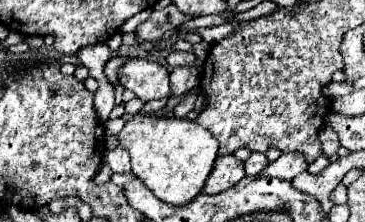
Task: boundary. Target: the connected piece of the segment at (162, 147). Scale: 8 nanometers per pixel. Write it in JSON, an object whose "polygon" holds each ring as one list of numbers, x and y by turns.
{"polygon":[[136,114,130,120,126,120,124,130,118,134,118,140,132,156,134,176,144,180,144,184,156,196,160,196,160,200,164,200,172,206,188,204,202,192,204,182,218,156,218,140,204,126,200,126,188,118,164,118,164,116,156,116,156,114]]}

